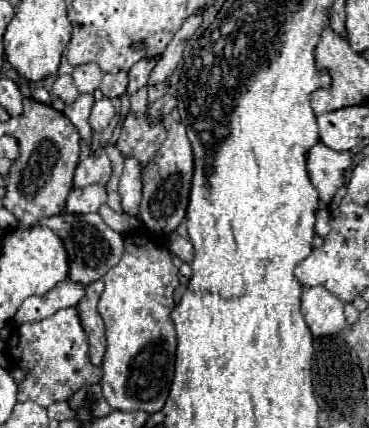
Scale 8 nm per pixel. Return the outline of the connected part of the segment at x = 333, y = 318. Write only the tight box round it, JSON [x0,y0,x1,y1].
[301,287,347,337]

